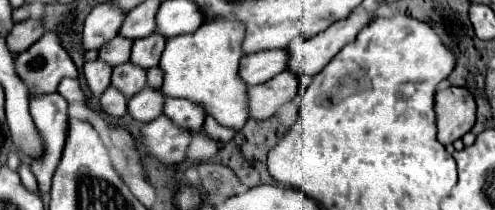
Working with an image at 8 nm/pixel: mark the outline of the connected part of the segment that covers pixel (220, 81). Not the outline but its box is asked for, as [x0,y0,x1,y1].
[160,19,249,131]

